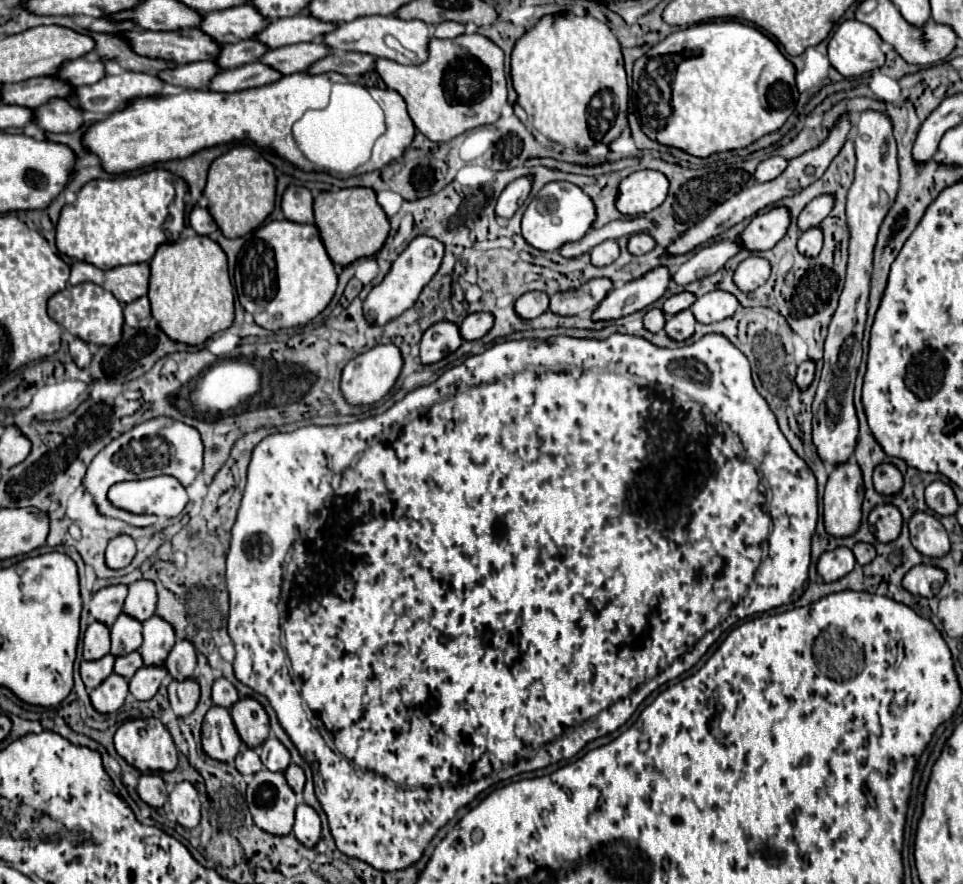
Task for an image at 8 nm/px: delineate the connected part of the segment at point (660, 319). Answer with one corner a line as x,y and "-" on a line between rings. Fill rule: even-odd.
653,308
653,310
649,310
645,316
643,316
643,326
645,326
645,330
649,330
649,332
659,332
659,330
663,330
663,326
665,326
665,314
661,312
661,310
657,310
657,308

